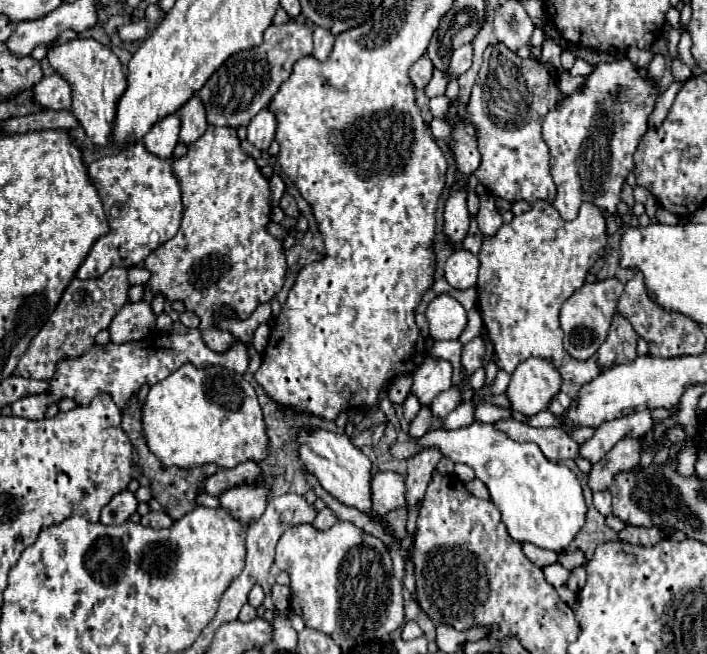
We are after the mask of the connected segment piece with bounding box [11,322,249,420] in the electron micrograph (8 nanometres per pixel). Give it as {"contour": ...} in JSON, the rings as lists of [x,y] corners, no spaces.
{"contour":[[[175,322],[171,334],[165,336],[165,338],[161,338],[157,334],[151,334],[151,336],[147,336],[147,338],[135,342],[135,344],[119,344],[119,346],[109,344],[107,350],[101,350],[101,348],[93,346],[81,358],[59,362],[57,372],[51,378],[51,392],[47,396],[25,396],[23,400],[17,400],[11,406],[11,410],[13,410],[13,416],[19,416],[19,418],[43,420],[47,404],[59,402],[61,398],[73,398],[73,400],[77,400],[77,404],[87,406],[99,392],[109,392],[113,396],[115,404],[121,410],[125,410],[127,400],[131,398],[131,394],[139,392],[139,388],[143,384],[155,384],[159,380],[167,378],[169,372],[177,370],[185,362],[191,362],[195,366],[219,364],[219,366],[225,366],[225,368],[231,368],[231,370],[243,374],[245,368],[247,368],[249,358],[247,358],[247,348],[245,348],[243,342],[237,342],[227,352],[217,354],[217,352],[211,352],[203,344],[203,338],[201,338],[197,328],[187,330],[181,322]]]}

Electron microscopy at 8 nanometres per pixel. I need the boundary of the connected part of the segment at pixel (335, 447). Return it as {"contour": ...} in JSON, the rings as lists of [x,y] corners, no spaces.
{"contour":[[[315,430],[315,432],[299,432],[299,454],[305,464],[305,468],[319,480],[319,484],[341,504],[351,506],[379,522],[387,534],[393,536],[391,528],[387,526],[383,516],[377,516],[373,512],[371,504],[371,462],[369,458],[351,444],[351,440],[345,434],[333,434],[327,430]]]}

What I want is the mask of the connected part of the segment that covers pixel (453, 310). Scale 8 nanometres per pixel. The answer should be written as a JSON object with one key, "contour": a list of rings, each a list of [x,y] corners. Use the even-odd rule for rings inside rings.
{"contour":[[[449,294],[437,296],[425,312],[435,340],[457,340],[467,326],[467,310]]]}

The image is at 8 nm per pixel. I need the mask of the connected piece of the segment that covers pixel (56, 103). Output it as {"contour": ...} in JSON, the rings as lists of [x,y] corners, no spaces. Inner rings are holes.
{"contour":[[[61,74],[43,78],[33,90],[35,90],[35,102],[39,102],[45,108],[51,110],[71,108],[71,84]]]}

